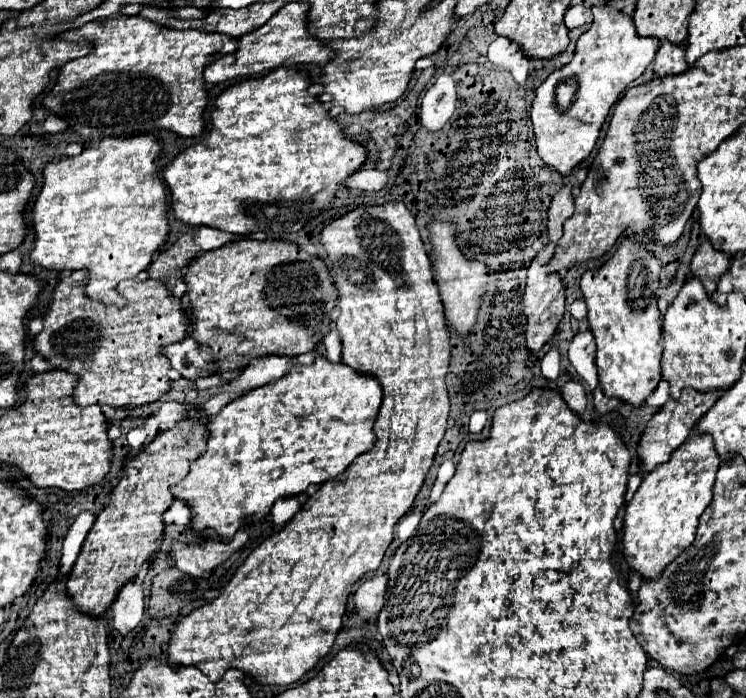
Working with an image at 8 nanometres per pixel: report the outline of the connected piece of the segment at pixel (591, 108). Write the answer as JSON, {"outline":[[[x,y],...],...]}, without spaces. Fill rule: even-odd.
{"outline":[[[614,6],[592,8],[594,22],[588,32],[578,38],[576,52],[570,64],[552,72],[536,90],[536,98],[530,110],[536,148],[540,158],[562,176],[568,176],[580,162],[584,162],[596,146],[602,124],[606,122],[610,108],[620,94],[652,64],[660,42],[656,38],[638,38],[632,18],[616,10]],[[574,80],[578,90],[572,106],[564,112],[556,104],[556,86],[560,82]]]}

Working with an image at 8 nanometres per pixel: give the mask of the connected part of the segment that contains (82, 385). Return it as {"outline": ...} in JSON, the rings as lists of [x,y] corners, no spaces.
{"outline":[[[78,270],[60,280],[60,286],[54,290],[54,302],[42,318],[44,330],[34,338],[34,350],[40,352],[54,368],[62,368],[80,376],[80,382],[74,390],[74,402],[78,406],[108,404],[108,406],[122,408],[122,406],[142,406],[142,404],[156,402],[162,394],[170,390],[168,370],[172,370],[172,366],[170,360],[162,354],[162,348],[174,342],[182,342],[188,336],[190,318],[186,318],[182,302],[172,296],[172,292],[166,288],[162,280],[148,278],[148,280],[140,280],[138,302],[128,302],[124,308],[104,306],[102,302],[96,302],[86,296],[84,292],[86,278],[88,272]]]}

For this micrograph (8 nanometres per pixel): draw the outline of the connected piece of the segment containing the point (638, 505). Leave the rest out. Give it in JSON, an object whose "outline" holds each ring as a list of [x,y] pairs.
{"outline":[[[696,434],[690,440],[686,440],[672,454],[672,458],[668,462],[664,462],[662,466],[656,466],[650,474],[644,476],[634,498],[624,508],[626,514],[624,514],[624,534],[622,534],[622,550],[620,550],[624,560],[628,562],[630,570],[638,572],[642,576],[642,580],[660,578],[660,574],[666,570],[666,566],[694,542],[698,518],[712,500],[712,486],[714,486],[714,478],[716,478],[720,464],[722,464],[722,460],[718,458],[708,434]]]}

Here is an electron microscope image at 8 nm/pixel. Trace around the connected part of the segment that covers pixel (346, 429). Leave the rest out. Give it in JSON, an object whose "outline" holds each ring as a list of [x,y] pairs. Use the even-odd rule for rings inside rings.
{"outline":[[[316,358],[310,366],[294,366],[290,374],[274,384],[254,388],[226,404],[208,420],[206,452],[190,464],[188,476],[172,486],[174,498],[184,500],[192,508],[192,532],[206,540],[206,530],[212,528],[220,540],[232,540],[240,528],[268,516],[276,500],[302,494],[310,484],[342,476],[354,458],[374,446],[376,434],[372,426],[380,404],[382,388],[378,380],[356,374],[342,362],[332,364],[326,358]]]}

